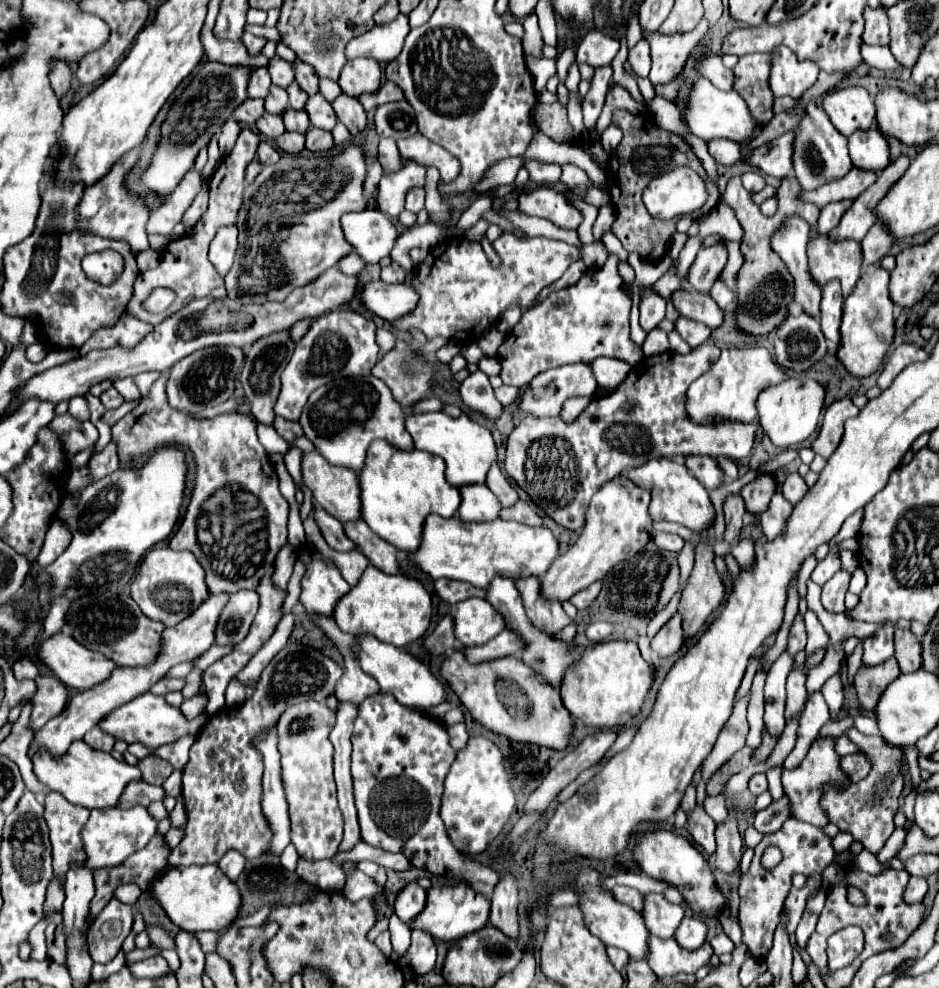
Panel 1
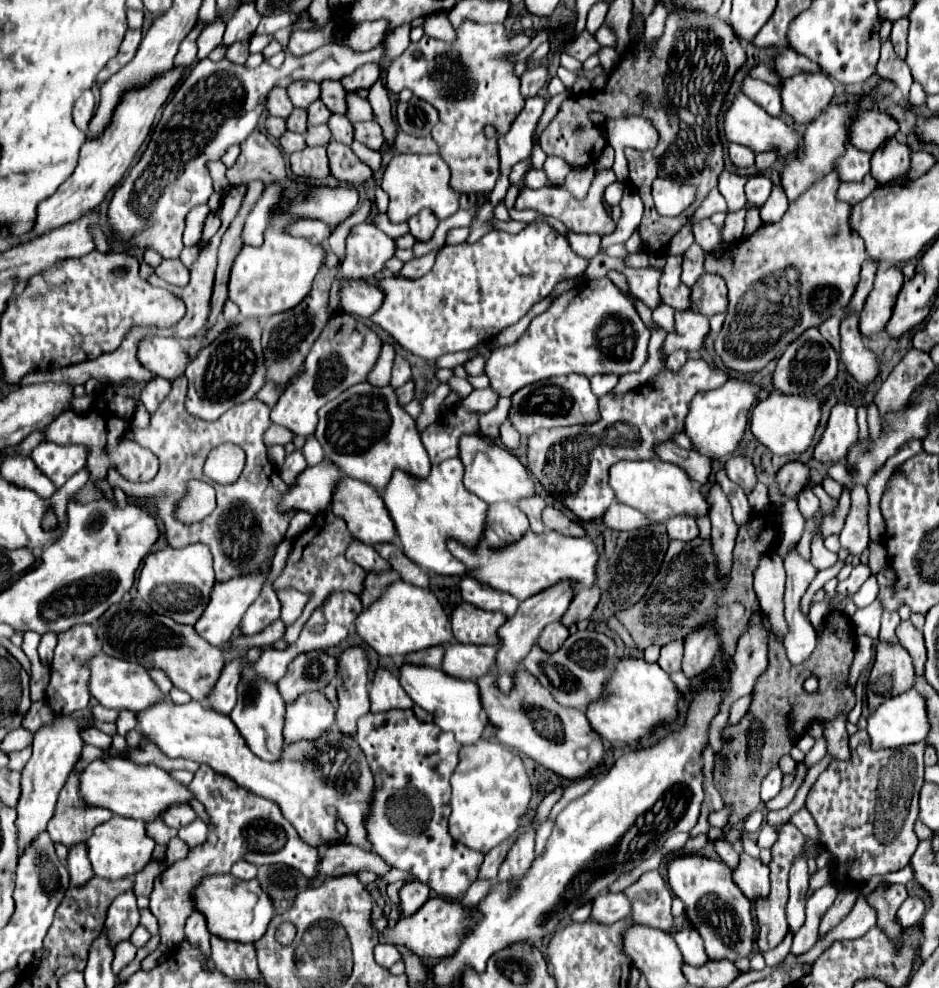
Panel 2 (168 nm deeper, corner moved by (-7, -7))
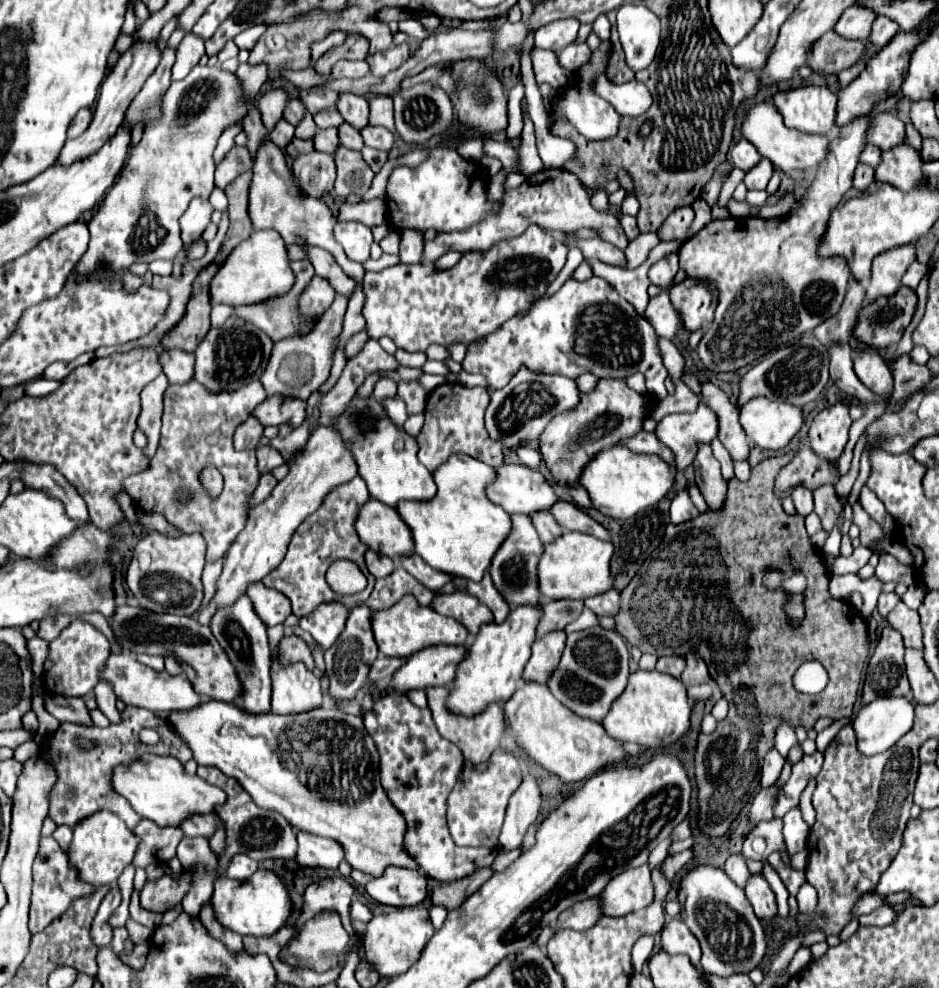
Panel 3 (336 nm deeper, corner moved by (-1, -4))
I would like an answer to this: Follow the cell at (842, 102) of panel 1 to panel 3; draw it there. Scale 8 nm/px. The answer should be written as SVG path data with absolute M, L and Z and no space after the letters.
M878 113L870 119L870 127L866 131L866 143L880 147L882 151L906 141L904 123L892 113Z

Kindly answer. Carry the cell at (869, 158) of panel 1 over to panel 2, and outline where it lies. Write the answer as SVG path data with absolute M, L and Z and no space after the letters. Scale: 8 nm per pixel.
M892 138L884 148L876 150L872 156L872 176L878 184L892 184L908 174L910 148Z

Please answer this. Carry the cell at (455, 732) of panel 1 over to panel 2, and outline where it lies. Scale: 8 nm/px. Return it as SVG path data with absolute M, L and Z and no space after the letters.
M404 664L400 666L400 684L408 692L408 696L414 700L414 704L422 706L434 716L436 726L440 726L444 732L454 732L458 744L470 746L482 738L482 732L486 728L486 718L482 716L484 708L480 700L480 688L474 680L452 678L440 672L438 668Z

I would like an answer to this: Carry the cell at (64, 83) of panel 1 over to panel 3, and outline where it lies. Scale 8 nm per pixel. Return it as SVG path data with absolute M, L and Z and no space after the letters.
M82 109L82 111L78 111L78 115L76 115L76 117L72 119L72 123L70 123L68 137L70 137L70 139L74 139L74 137L82 135L82 131L86 131L86 127L90 125L90 119L92 119L90 109Z

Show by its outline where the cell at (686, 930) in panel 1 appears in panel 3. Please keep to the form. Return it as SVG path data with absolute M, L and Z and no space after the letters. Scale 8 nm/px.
M672 919L662 929L662 949L666 953L682 953L682 955L688 955L690 961L696 967L700 967L698 939L694 939L692 931L682 923L682 919Z

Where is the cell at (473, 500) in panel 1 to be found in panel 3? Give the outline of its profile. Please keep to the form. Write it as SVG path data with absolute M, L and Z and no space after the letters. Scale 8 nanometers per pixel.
M510 515L510 519L512 519L512 529L502 541L502 545L498 547L498 553L494 555L488 571L492 575L496 589L510 603L510 607L526 605L526 603L540 603L538 587L534 587L534 583L538 581L536 563L538 563L538 555L542 553L542 541L538 539L538 533L528 515Z

